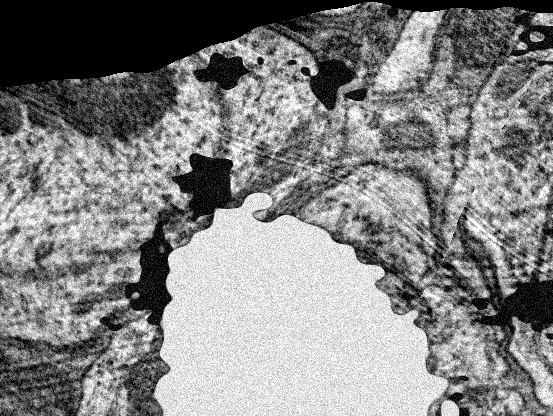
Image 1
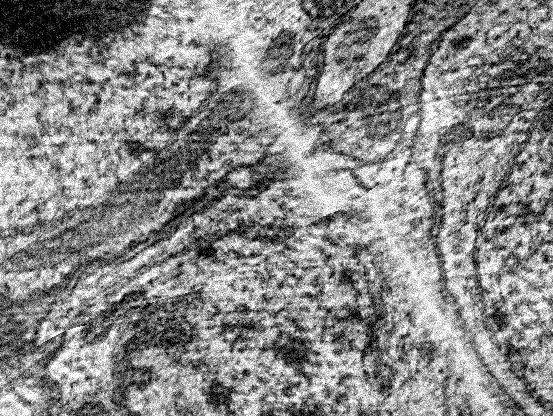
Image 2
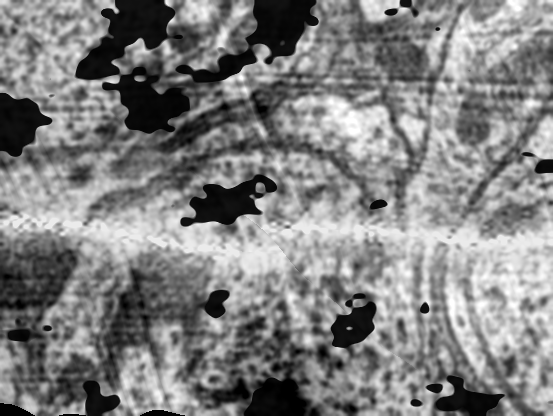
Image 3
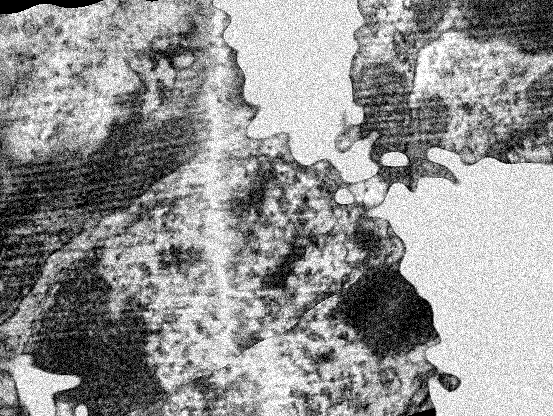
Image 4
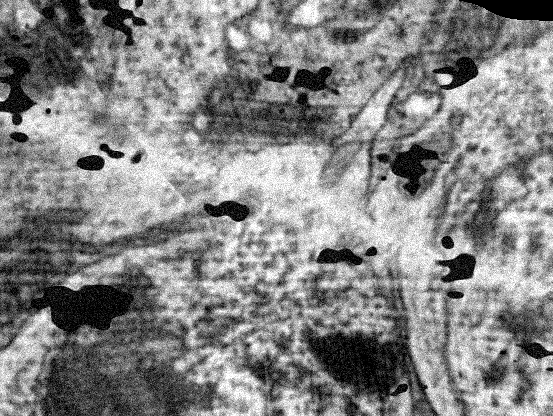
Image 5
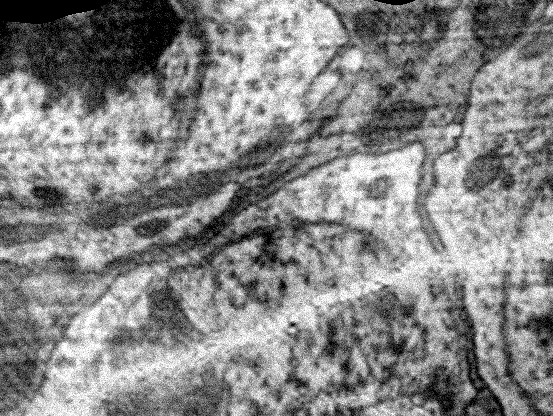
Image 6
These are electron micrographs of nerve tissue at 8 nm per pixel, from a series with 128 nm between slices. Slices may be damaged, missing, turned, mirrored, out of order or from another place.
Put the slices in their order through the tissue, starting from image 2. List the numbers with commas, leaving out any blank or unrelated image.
2, 3, 1, 6, 5, 4

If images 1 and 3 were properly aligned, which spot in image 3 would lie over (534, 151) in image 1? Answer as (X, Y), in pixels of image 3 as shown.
(487, 129)

